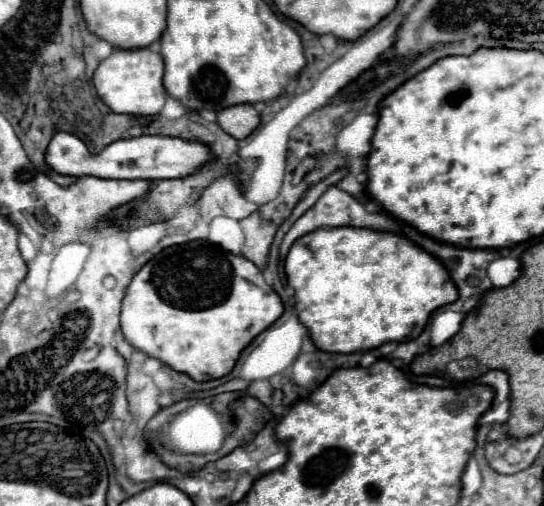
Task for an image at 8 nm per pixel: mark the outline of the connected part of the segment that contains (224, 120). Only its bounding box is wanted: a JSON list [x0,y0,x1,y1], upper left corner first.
[216,103,260,139]

